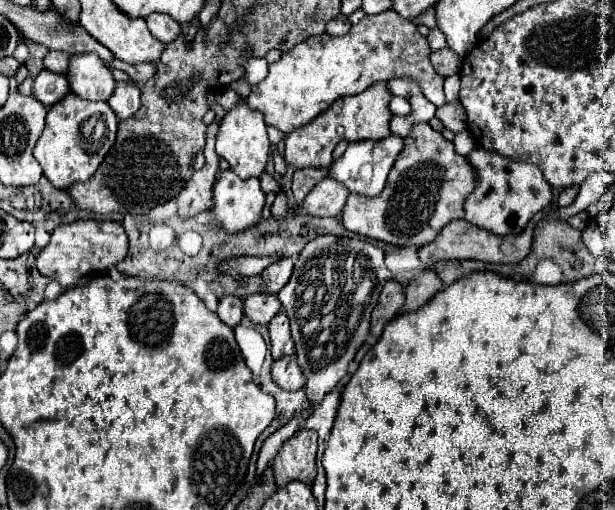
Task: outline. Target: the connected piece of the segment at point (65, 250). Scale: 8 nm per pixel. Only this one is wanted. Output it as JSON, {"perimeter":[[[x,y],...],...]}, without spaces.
{"perimeter":[[[74,221],[54,229],[50,243],[40,251],[36,267],[42,275],[56,279],[62,287],[74,287],[84,275],[104,271],[120,263],[128,253],[128,235],[116,221]]]}

